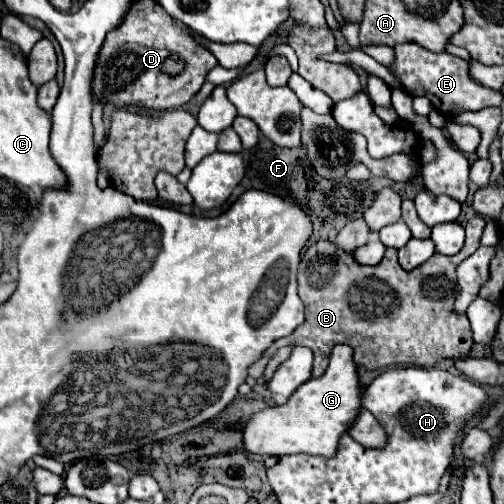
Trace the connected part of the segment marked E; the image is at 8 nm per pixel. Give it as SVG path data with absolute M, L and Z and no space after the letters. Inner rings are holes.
M396 44L394 62L388 66L388 70L398 78L400 86L410 96L426 96L432 102L432 106L444 116L454 116L462 110L476 112L488 106L500 106L502 94L478 84L470 76L468 68L468 62L464 62L458 56L452 56L448 52L432 54L430 50L422 50L422 46L416 44Z

